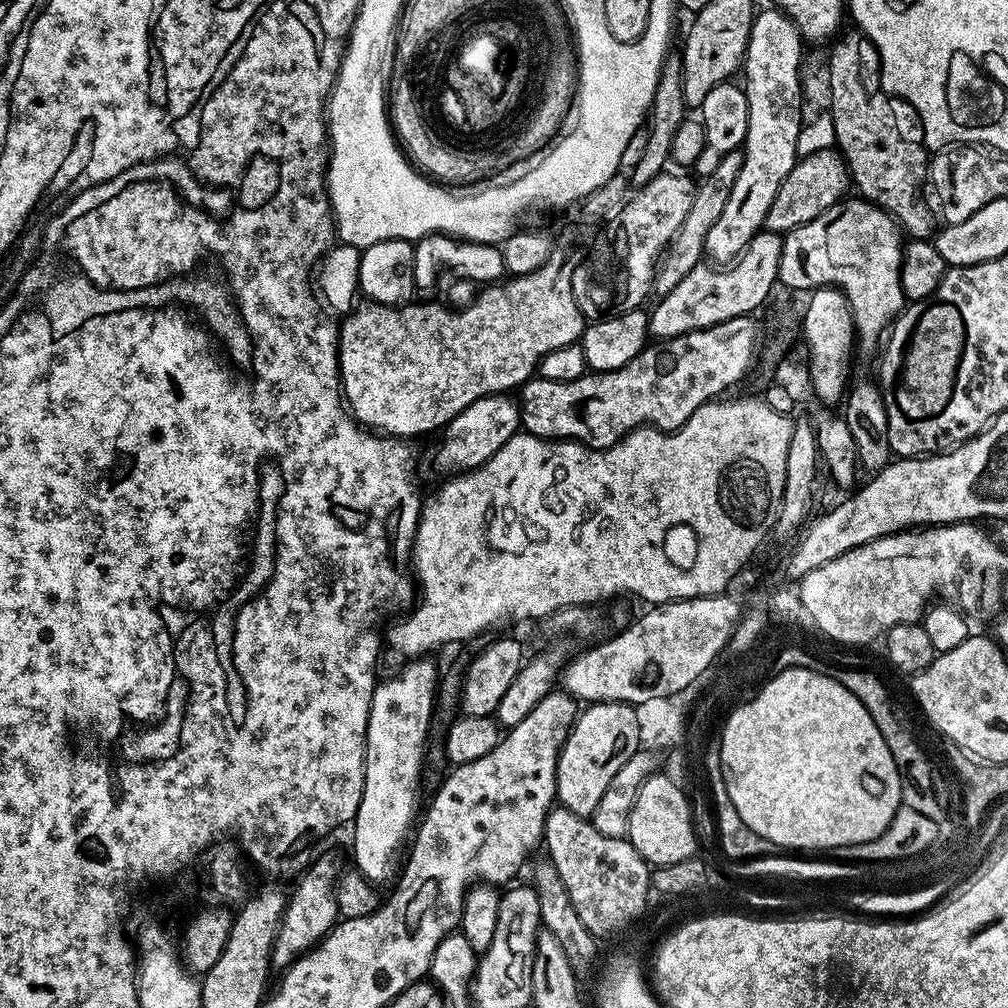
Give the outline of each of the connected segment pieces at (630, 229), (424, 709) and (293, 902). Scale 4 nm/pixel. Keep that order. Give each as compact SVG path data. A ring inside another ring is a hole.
M665 170L650 182L639 185L636 193L629 198L619 209L624 215L624 236L628 236L628 292L616 300L616 316L620 314L620 308L627 312L635 312L640 304L648 296L648 288L653 287L654 273L658 267L658 261L662 253L672 242L672 237L680 229L680 223L688 207L694 202L694 194L697 185L692 184L688 176L675 176L672 170Z
M432 658L409 659L397 676L381 679L370 702L368 740L364 744L364 789L351 831L355 871L361 872L376 886L397 875L400 847L409 843L421 807L420 771L424 768L424 743L428 740L428 723L432 716L434 720L438 691L436 664L428 659Z
M320 856L308 868L308 873L296 884L296 889L291 889L288 905L284 911L284 917L280 923L280 929L276 935L276 941L272 947L272 967L276 970L283 970L289 964L305 952L311 950L315 944L319 944L324 939L325 934L338 923L338 913L336 910L336 882L340 878L342 865L332 856Z

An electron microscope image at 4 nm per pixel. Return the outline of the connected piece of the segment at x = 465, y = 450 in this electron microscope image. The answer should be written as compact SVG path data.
M495 392L492 396L478 398L470 402L470 406L466 406L466 410L459 412L443 429L444 437L436 448L432 468L436 472L441 472L444 478L471 472L474 468L483 468L484 463L495 452L502 450L502 446L506 446L509 438L515 436L521 428L520 406L515 395Z

